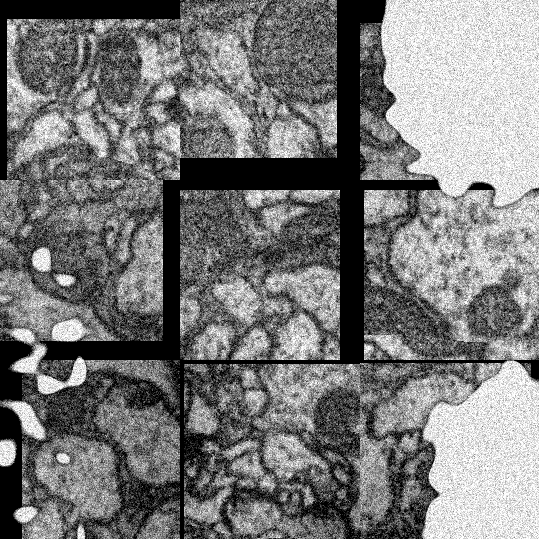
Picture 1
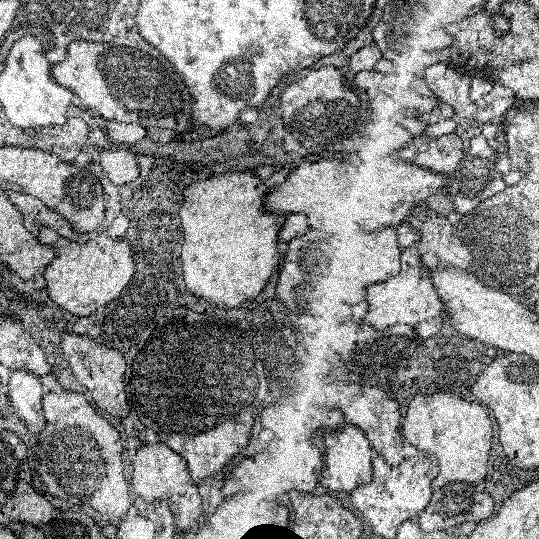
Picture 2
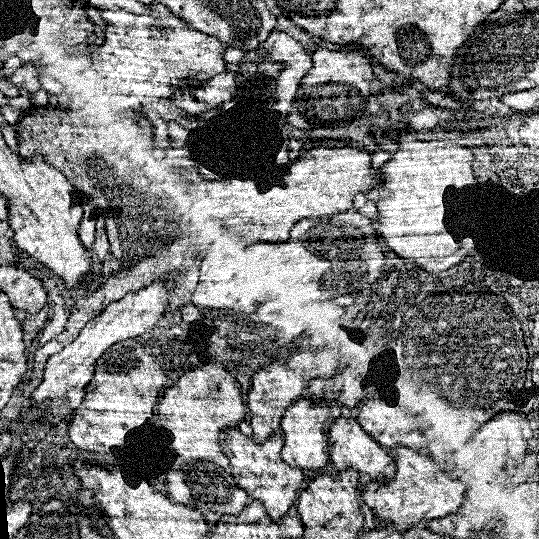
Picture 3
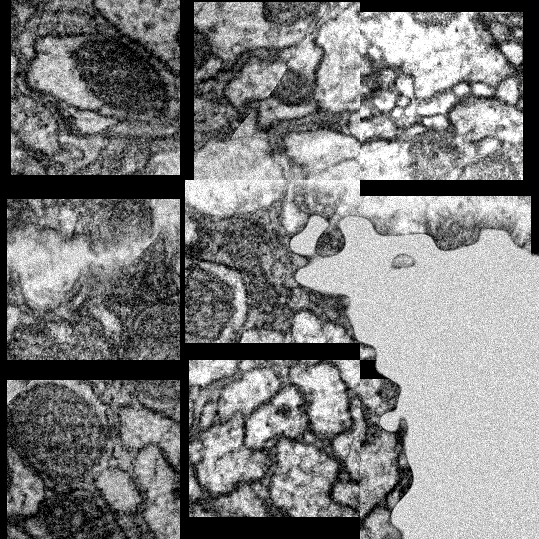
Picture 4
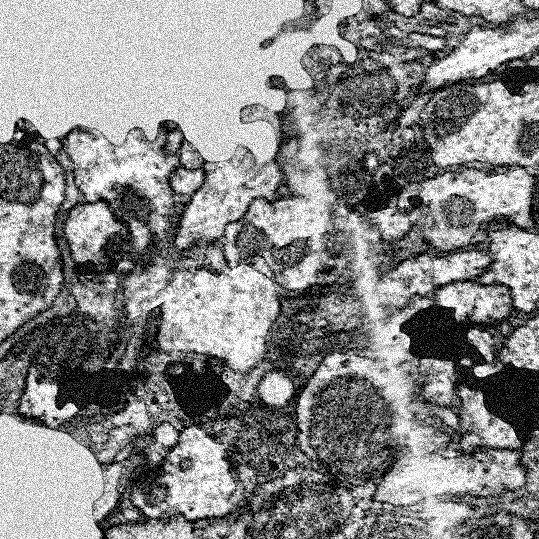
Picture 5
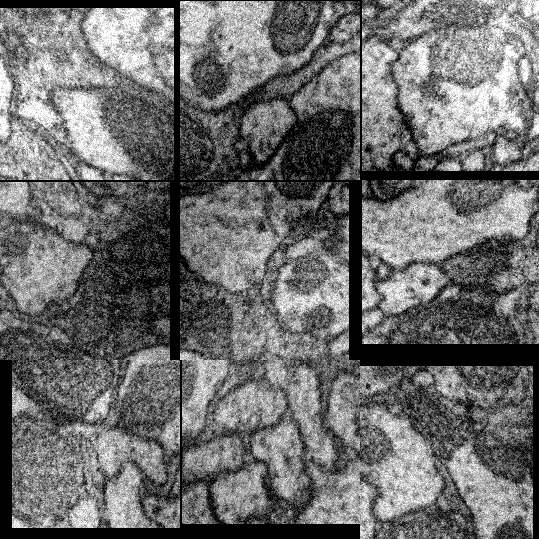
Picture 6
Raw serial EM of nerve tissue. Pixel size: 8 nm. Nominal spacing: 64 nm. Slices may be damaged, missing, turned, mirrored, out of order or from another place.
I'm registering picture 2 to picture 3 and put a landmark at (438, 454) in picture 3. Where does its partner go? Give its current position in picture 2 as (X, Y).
(214, 496)

